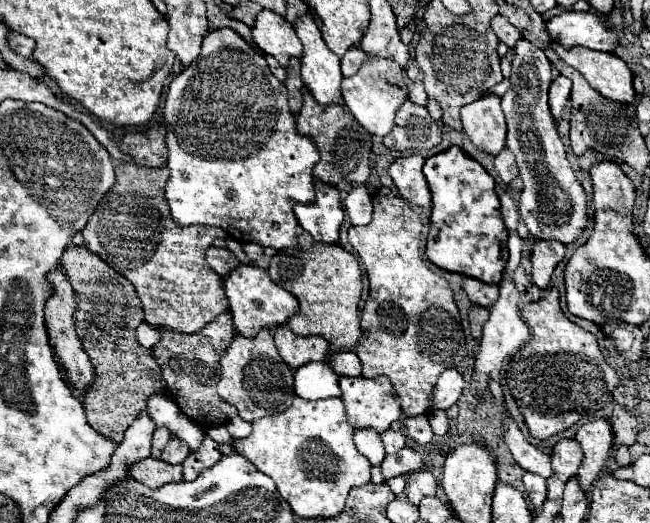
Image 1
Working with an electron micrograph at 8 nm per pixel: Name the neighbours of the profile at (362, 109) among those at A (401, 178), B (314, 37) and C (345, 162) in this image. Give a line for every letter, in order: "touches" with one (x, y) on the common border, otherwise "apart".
A: apart
B: touches (341, 91)
C: touches (357, 120)

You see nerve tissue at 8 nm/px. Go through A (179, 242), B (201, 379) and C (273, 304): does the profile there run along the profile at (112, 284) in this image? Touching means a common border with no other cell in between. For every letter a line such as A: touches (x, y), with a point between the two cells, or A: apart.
A: touches (121, 275)
B: touches (160, 370)
C: apart

